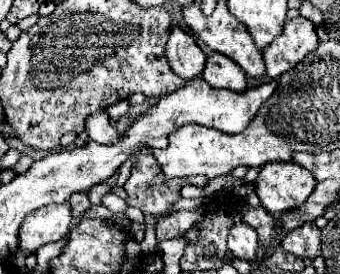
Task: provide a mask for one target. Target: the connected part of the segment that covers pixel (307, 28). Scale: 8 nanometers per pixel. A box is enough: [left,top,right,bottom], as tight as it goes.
[264,16,318,78]

